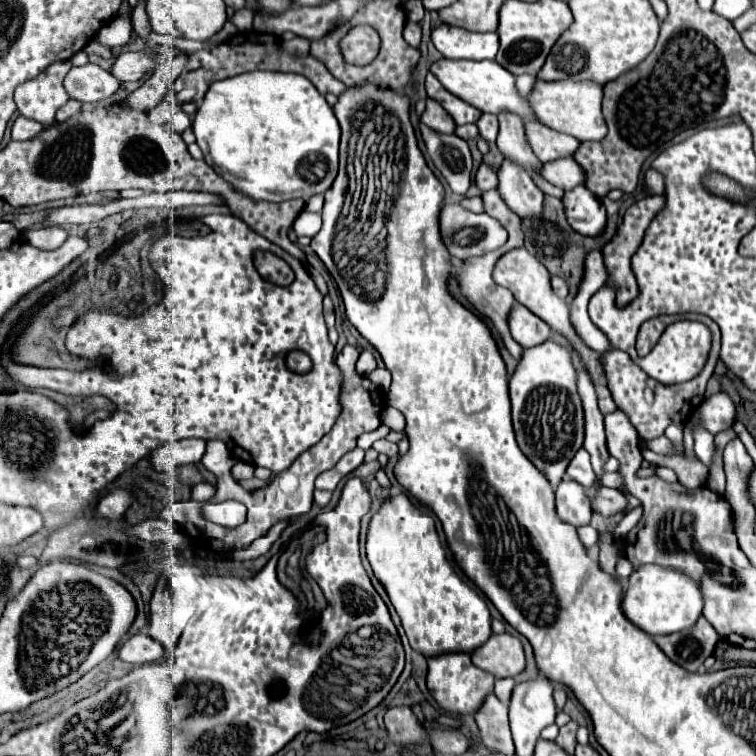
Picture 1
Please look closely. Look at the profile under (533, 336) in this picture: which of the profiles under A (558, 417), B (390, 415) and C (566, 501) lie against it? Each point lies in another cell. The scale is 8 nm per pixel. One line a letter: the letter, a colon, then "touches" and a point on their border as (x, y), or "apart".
A: touches (536, 344)
B: apart
C: apart

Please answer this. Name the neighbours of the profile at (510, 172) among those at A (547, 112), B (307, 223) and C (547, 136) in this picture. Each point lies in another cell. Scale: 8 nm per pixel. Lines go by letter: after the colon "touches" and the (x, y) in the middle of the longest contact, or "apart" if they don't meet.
A: apart
B: apart
C: apart

